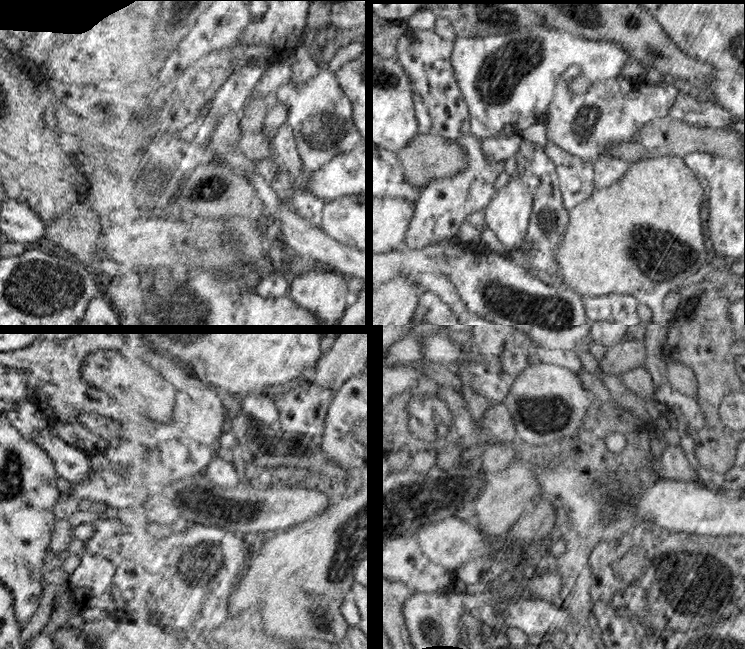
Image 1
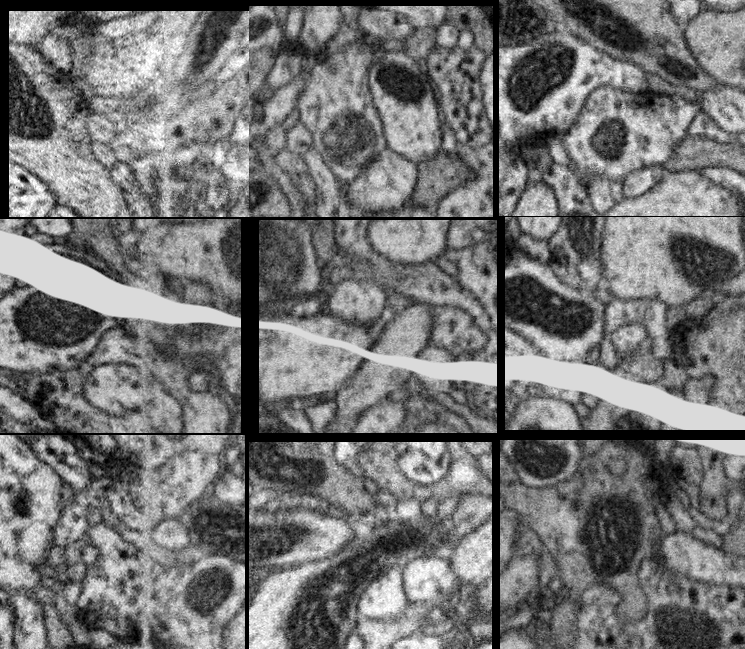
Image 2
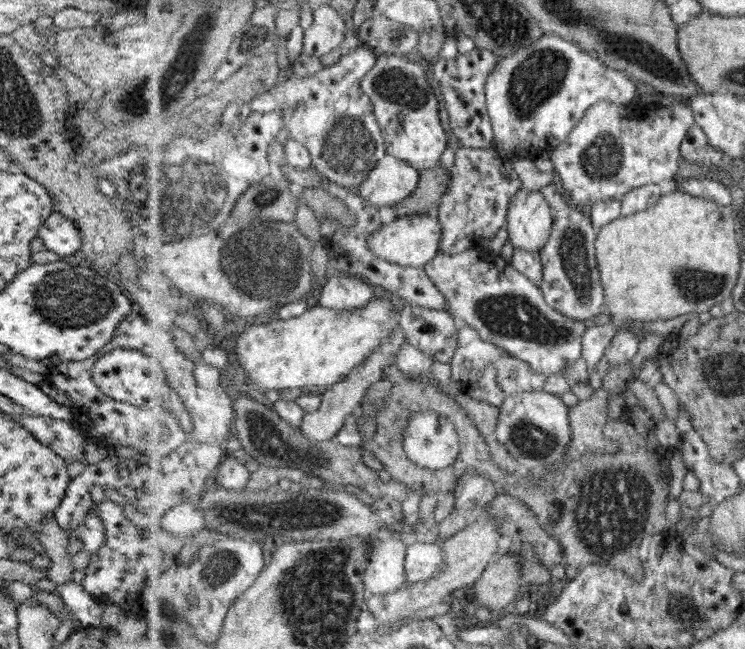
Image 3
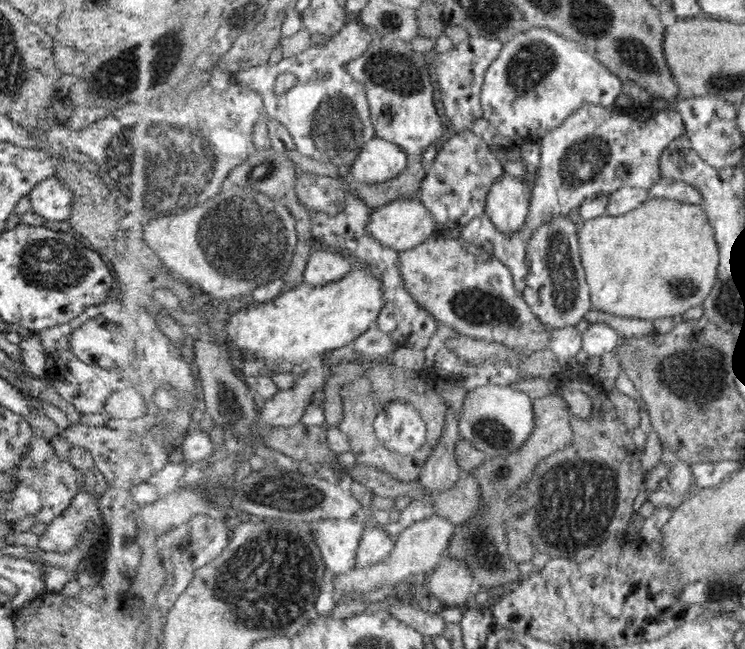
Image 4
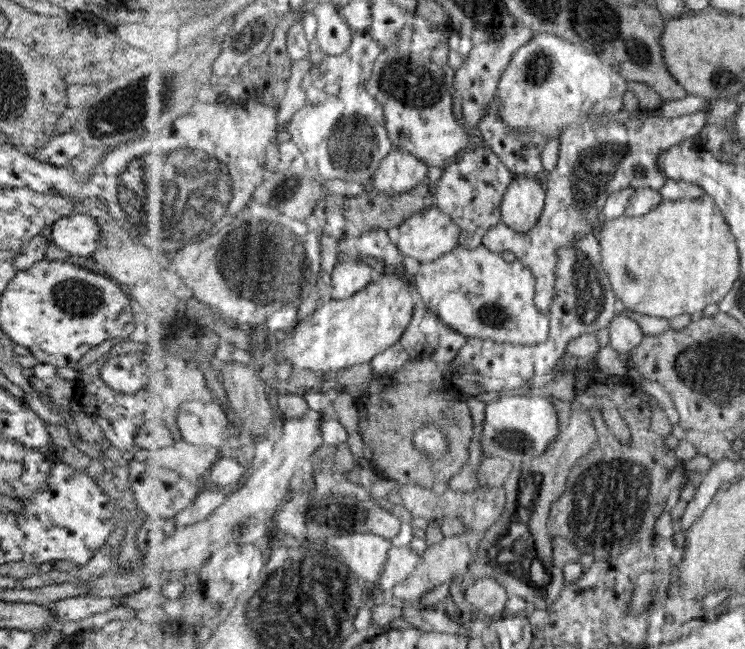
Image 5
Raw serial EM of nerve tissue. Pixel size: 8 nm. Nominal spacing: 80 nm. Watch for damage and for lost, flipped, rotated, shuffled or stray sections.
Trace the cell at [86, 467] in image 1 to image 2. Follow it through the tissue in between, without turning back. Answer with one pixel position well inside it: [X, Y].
[54, 449]

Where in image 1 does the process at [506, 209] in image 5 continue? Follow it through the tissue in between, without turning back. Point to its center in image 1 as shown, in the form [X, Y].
[510, 214]

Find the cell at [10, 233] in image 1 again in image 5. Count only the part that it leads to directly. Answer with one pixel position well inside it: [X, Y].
[77, 234]

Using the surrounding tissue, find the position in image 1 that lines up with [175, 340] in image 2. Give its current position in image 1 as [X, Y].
[162, 316]

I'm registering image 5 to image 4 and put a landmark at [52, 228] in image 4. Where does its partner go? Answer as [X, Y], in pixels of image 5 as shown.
[71, 262]

